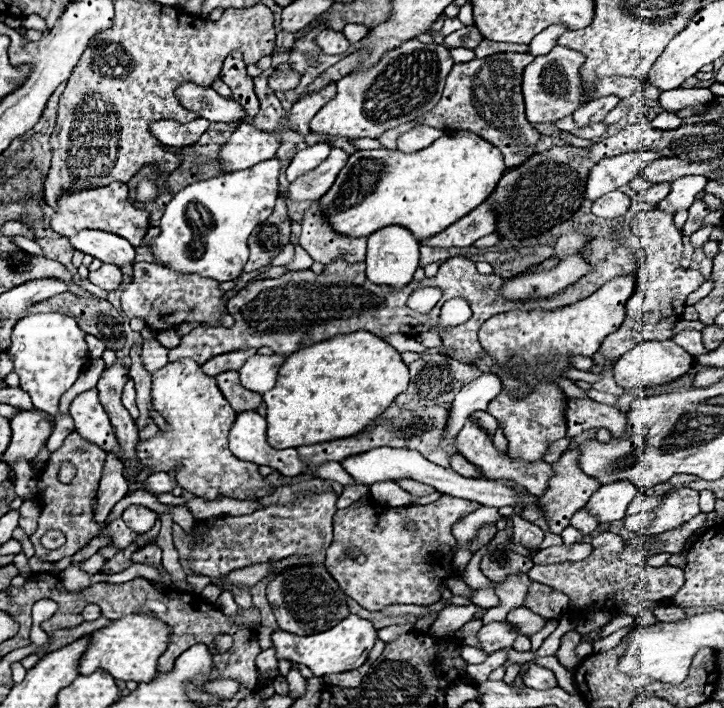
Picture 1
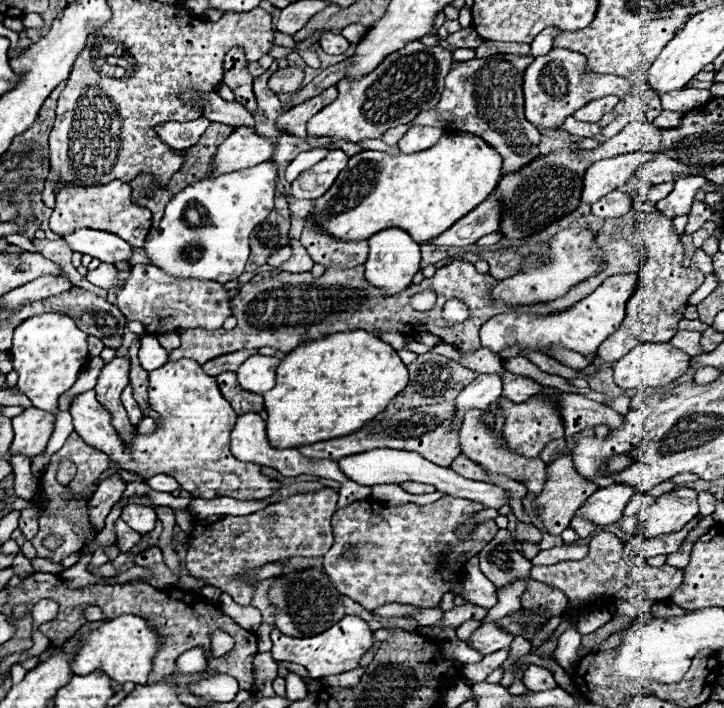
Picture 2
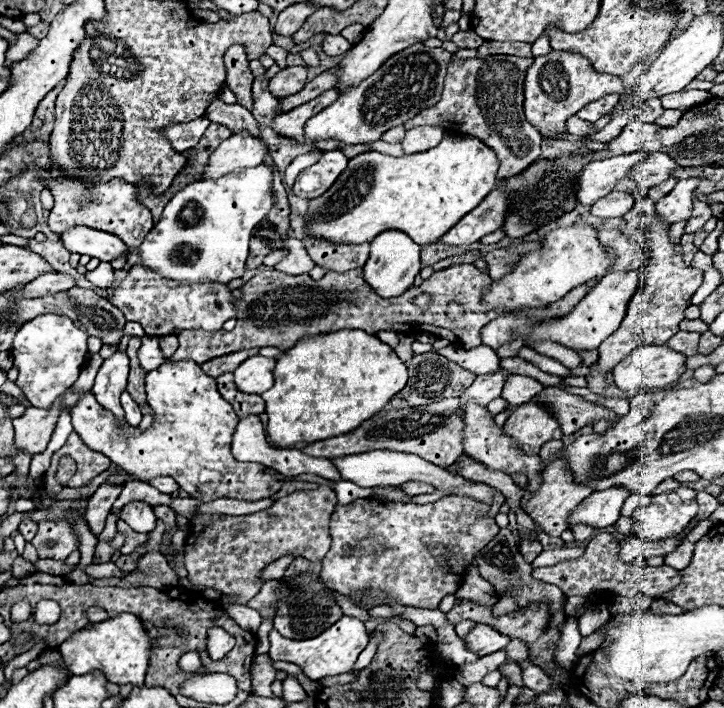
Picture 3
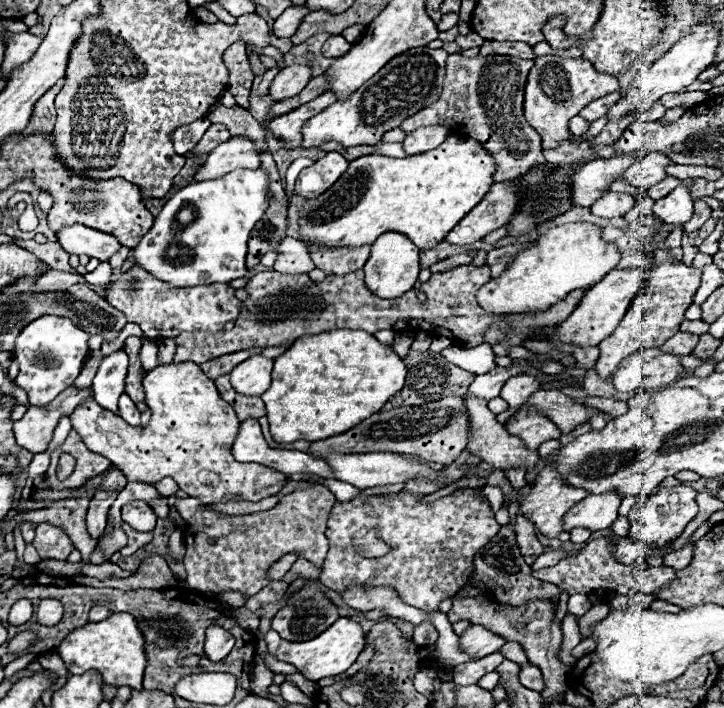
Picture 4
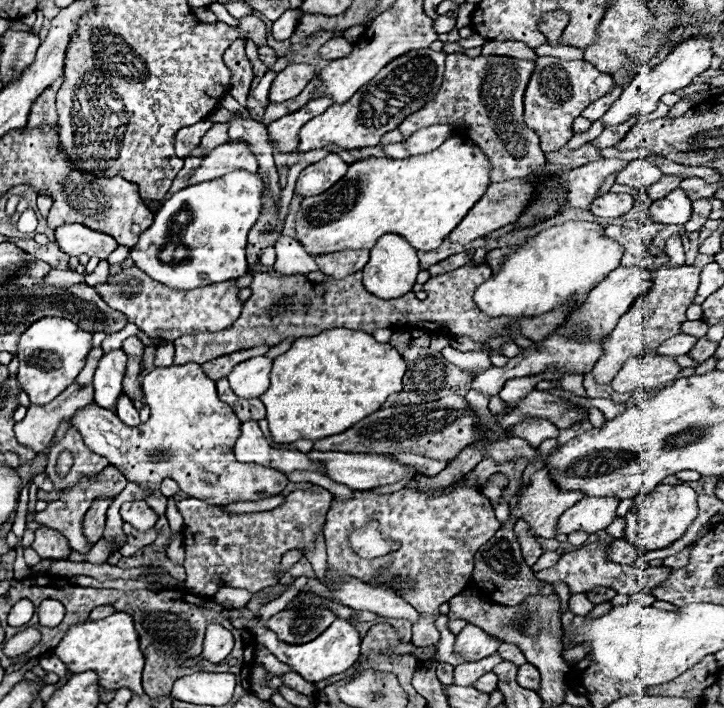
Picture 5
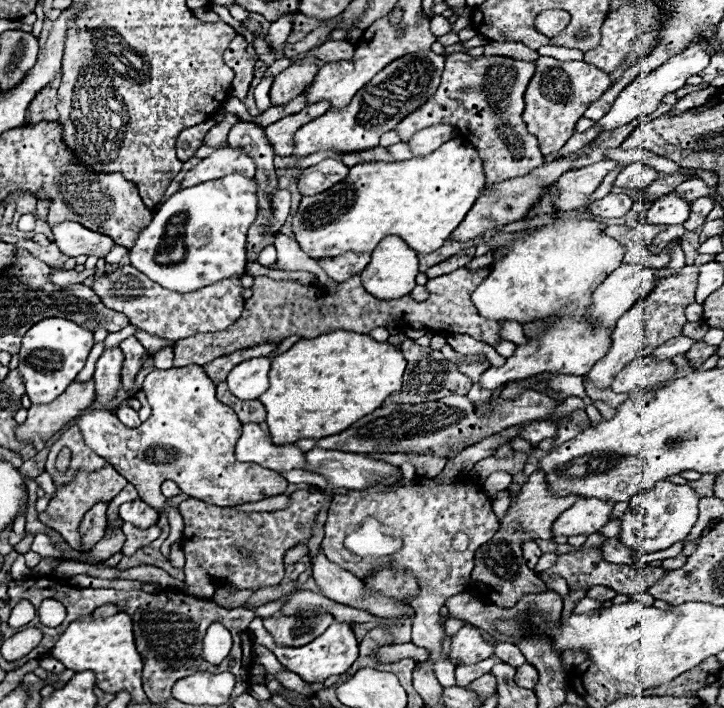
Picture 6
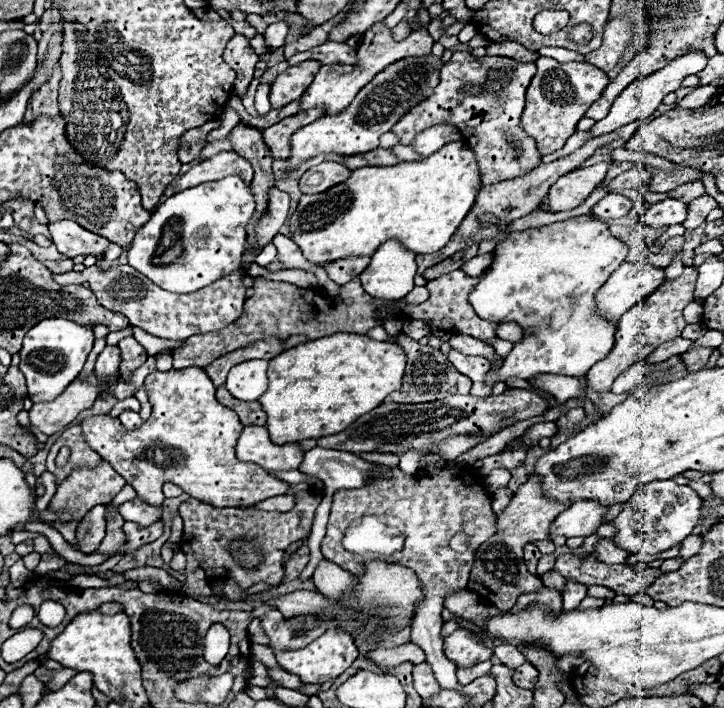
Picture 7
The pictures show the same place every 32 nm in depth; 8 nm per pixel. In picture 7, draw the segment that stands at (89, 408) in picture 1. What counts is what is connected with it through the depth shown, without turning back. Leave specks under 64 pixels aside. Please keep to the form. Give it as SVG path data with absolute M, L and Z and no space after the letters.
M184 368L184 370L170 370L170 372L156 370L146 378L144 386L148 390L152 414L138 430L128 432L122 428L118 418L110 418L106 414L88 418L80 426L88 446L94 448L102 456L102 460L110 462L112 468L116 468L116 472L120 472L120 476L124 476L126 482L138 492L138 496L144 498L148 504L154 504L154 506L162 504L164 500L162 486L166 482L180 486L186 494L190 494L196 500L204 500L206 504L220 506L220 508L252 506L266 498L282 496L288 492L290 484L270 476L264 468L256 464L240 464L240 460L236 460L236 454L234 454L236 440L240 438L240 432L244 426L240 424L236 412L232 412L230 408L222 406L216 400L214 396L216 386L212 384L212 380L206 376L202 368Z

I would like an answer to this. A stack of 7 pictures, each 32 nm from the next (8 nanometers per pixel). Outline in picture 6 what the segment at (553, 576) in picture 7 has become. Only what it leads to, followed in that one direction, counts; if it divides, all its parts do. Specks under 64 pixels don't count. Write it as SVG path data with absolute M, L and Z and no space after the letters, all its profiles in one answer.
M557 577L554 579L549 579L546 580L545 583L550 589L558 592L558 594L560 594L562 599L564 599L567 596L569 586L563 578Z

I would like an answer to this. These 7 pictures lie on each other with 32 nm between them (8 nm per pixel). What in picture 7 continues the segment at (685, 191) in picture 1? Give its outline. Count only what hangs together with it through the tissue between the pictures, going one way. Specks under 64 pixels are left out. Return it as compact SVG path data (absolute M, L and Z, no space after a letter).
M672 198L652 204L644 216L644 222L652 228L674 226L674 224L682 224L684 220L686 220L686 204Z

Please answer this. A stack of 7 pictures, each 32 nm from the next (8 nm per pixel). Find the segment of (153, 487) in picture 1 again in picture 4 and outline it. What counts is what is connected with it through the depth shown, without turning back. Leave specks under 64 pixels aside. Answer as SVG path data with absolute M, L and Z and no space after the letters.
M162 478L162 480L156 484L156 488L158 488L158 492L160 492L162 496L172 496L172 494L178 492L178 484L176 484L172 478Z

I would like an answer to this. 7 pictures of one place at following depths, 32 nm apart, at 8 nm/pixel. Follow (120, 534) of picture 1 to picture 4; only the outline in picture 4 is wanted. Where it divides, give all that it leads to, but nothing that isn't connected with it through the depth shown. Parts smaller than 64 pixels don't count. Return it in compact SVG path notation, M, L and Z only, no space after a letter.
M122 524L122 528L124 528L124 532L128 534L128 548L122 548L120 552L122 552L122 556L132 556L138 548L142 548L142 546L146 546L148 542L152 542L152 538L154 538L154 532L136 532L132 526L126 526L126 524Z

